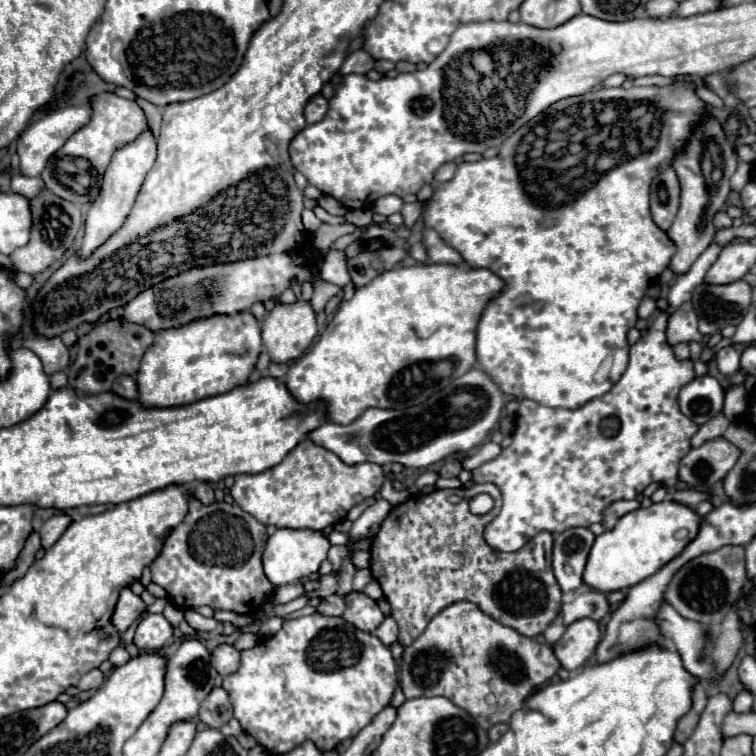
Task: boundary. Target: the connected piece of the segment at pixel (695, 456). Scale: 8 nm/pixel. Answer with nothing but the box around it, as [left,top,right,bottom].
[680,438,740,492]

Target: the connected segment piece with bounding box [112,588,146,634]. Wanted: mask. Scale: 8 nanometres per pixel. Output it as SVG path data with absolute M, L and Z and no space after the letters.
M130 588L122 590L120 592L120 598L116 602L116 608L114 608L114 614L112 614L112 622L114 622L114 628L122 634L128 630L128 626L140 618L140 614L144 612L146 604L142 602L140 596L132 594Z

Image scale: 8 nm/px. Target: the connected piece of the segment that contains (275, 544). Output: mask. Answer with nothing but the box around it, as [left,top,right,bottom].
[262,528,330,588]

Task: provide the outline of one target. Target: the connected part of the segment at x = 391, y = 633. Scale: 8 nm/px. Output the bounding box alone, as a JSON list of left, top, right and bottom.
[376,616,398,646]

